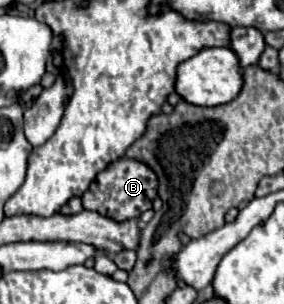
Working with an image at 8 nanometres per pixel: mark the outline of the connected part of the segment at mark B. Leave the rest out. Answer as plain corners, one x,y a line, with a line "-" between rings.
121,158
107,166
89,186
89,190
83,194
83,208
95,210
103,216
109,216
117,222
139,218
145,210
153,208
153,200
157,198
157,178
155,174
137,160

